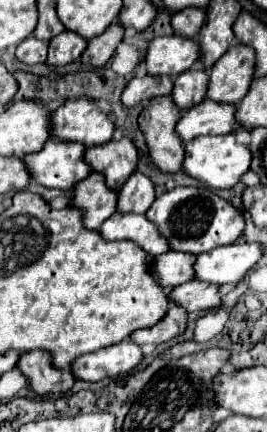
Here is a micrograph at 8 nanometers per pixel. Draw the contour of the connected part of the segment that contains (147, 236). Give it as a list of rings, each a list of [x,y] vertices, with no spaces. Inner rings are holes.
[[[114,213],[110,219],[104,221],[104,225],[100,227],[100,233],[108,241],[130,239],[152,257],[170,251],[166,239],[160,235],[158,227],[146,219],[146,215]]]

